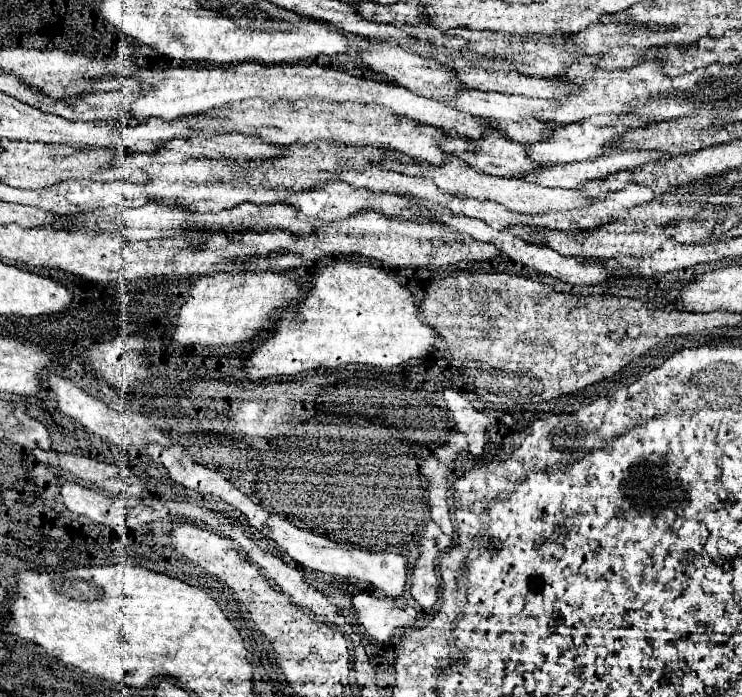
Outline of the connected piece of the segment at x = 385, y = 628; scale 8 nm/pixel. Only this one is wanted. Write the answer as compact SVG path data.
M367 591L353 592L349 606L355 608L361 625L379 642L391 642L398 629L412 627L417 621L413 616L413 607L394 606Z

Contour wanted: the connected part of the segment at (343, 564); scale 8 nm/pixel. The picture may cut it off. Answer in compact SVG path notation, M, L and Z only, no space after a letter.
M253 514L249 518L251 518L251 526L257 526L257 529L267 538L275 540L279 546L283 546L283 550L287 550L287 554L305 568L319 572L331 572L331 574L345 576L345 578L367 580L369 584L373 584L375 588L383 590L387 596L393 596L393 598L401 596L405 590L409 566L407 566L407 558L401 554L349 548L349 546L337 544L325 536L319 536L319 534L313 534L313 532L293 526L286 518L281 518L279 522L257 522L257 520L253 520L255 518Z

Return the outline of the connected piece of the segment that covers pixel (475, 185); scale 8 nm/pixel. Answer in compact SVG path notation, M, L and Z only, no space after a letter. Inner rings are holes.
M454 155L444 158L443 168L431 168L429 178L437 182L445 192L457 194L457 196L469 196L479 202L497 202L503 204L509 210L523 212L523 214L539 214L539 212L549 212L549 210L569 210L569 208L583 208L591 204L589 198L585 198L579 190L561 190L561 188L541 188L535 186L527 180L521 178L501 178L501 176L491 176L487 172L479 172L465 162L461 162Z

